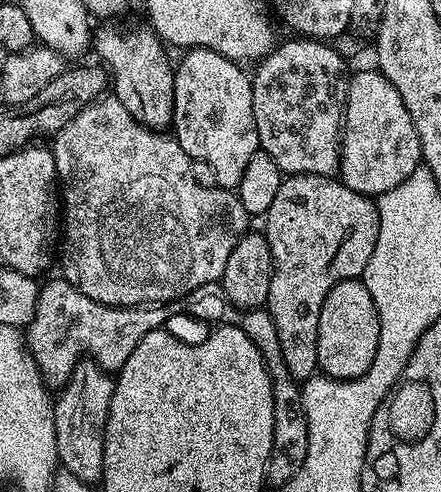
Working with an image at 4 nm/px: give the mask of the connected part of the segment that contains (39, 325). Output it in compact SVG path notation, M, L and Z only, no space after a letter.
M56 277L41 286L34 317L26 328L26 346L49 388L59 389L72 376L74 369L87 357L103 371L119 373L122 365L138 349L138 341L146 333L159 331L171 315L180 311L181 304L141 305L139 307L111 307L86 297L63 277Z

